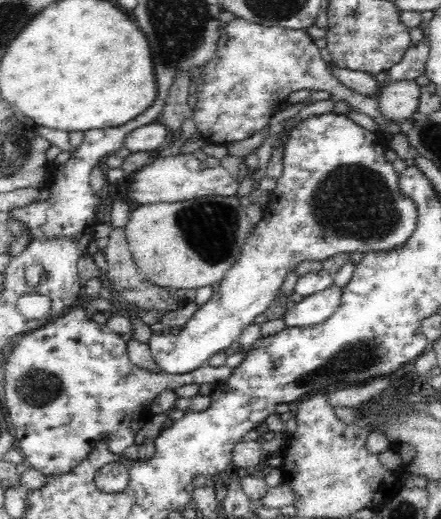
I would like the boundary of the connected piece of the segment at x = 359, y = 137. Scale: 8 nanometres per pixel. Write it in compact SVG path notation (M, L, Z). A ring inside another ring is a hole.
M335 112L309 116L305 122L297 124L287 138L283 174L277 180L277 188L269 194L263 220L251 230L251 236L243 244L241 256L227 270L213 298L203 304L191 320L187 320L183 330L177 336L165 330L147 342L155 366L161 368L163 374L185 376L205 366L217 352L225 352L225 348L229 348L233 342L239 342L243 330L253 324L259 314L269 310L271 300L277 298L275 290L283 286L287 272L295 270L301 262L327 262L337 254L351 254L357 250L363 254L387 254L403 246L417 228L419 212L411 196L399 190L399 176L395 174L393 164L385 158L385 152L389 150L387 144L389 140L385 140L383 134L369 132L347 116Z

